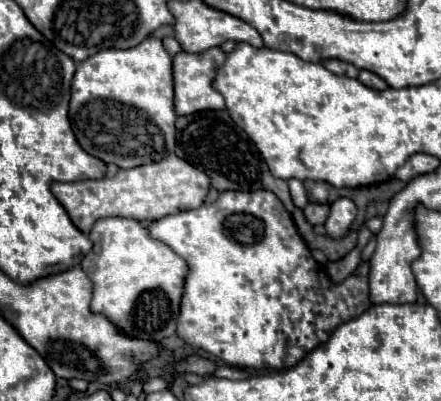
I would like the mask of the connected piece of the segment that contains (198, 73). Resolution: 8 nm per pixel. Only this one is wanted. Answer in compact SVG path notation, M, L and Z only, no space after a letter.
M211 47L205 53L177 53L173 57L173 87L175 87L175 113L177 115L191 115L197 111L221 111L225 107L223 97L213 89L213 77L221 63L225 61L225 53L219 47Z

